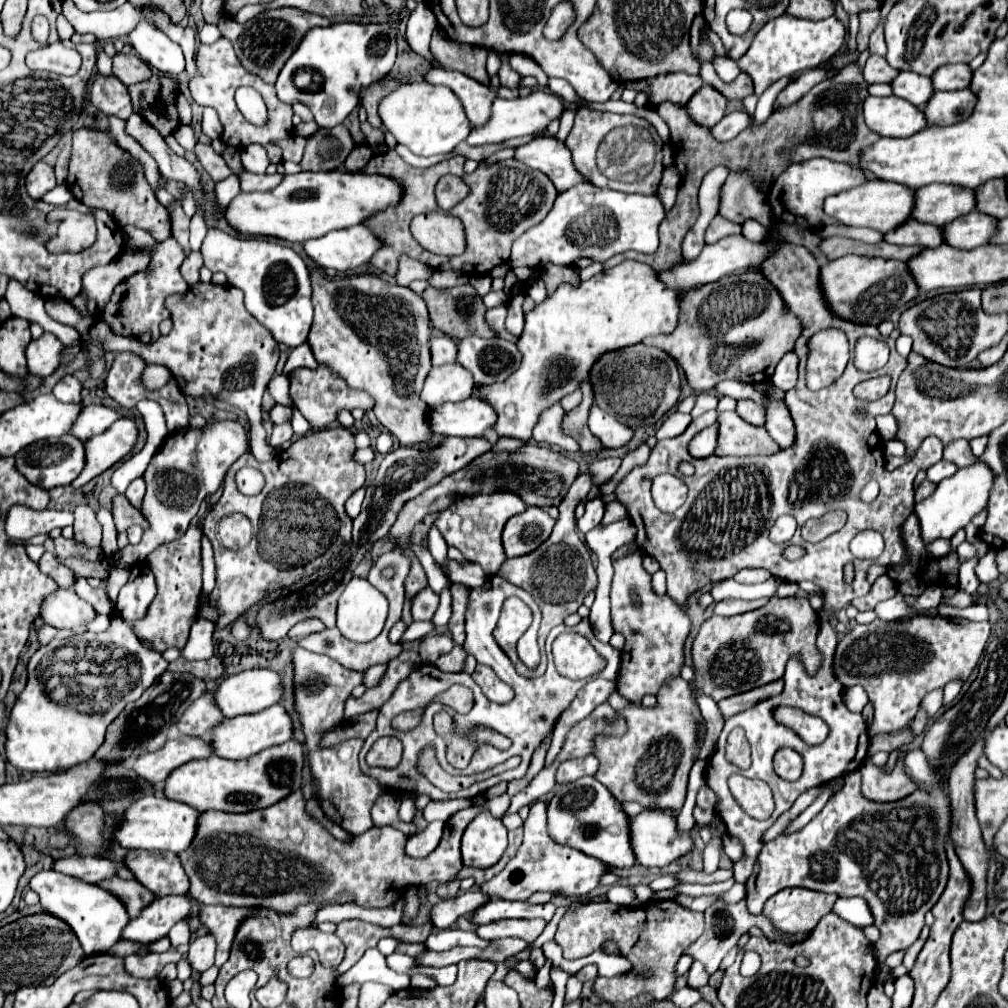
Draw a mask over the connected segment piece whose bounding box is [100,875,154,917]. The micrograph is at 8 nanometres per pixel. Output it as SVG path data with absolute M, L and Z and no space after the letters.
M110 877L110 881L104 881L100 885L102 889L114 893L114 897L118 897L124 905L130 917L136 917L148 903L154 901L154 893L150 893L144 885L140 885L138 881L126 881L120 877Z

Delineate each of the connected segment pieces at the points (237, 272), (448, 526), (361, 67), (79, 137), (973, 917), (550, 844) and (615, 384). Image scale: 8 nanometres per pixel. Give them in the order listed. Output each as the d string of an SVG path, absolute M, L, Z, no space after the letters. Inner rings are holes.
M212 227L202 243L202 255L204 255L204 267L208 267L212 273L224 273L228 277L228 283L232 287L238 287L246 295L246 309L272 333L272 337L278 343L284 343L288 347L298 347L306 341L310 325L312 325L312 287L310 287L310 271L302 257L298 257L290 247L278 245L274 241L264 239L240 239L232 237L216 227Z
M506 491L490 495L464 495L438 513L436 527L444 535L446 543L454 545L468 561L478 563L488 575L496 575L502 561L506 559L502 549L502 529L510 517L526 511L526 507L528 505L522 501L522 497Z
M334 23L330 27L310 29L294 55L288 59L278 75L276 91L284 103L304 103L312 109L318 127L332 129L344 123L348 113L358 105L358 93L368 85L384 79L396 59L396 37L390 37L390 25L360 25L360 23ZM298 69L318 69L320 81L316 89L302 91L294 85L294 73Z
M81 128L74 133L74 147L70 159L70 173L66 179L70 193L90 209L108 211L122 227L134 225L152 233L156 241L170 237L170 213L158 203L152 187L148 185L142 165L132 161L132 155L116 147L106 131Z
M982 739L970 747L968 753L964 753L964 757L960 757L960 761L950 769L948 775L948 797L950 797L950 839L954 841L954 849L958 853L958 859L962 861L962 867L966 869L966 873L970 873L970 883L974 885L974 893L968 895L968 901L964 905L962 917L966 921L980 921L982 917L986 917L988 913L988 901L986 901L986 875L988 875L988 867L990 867L990 853L982 841L982 833L980 833L980 825L976 819L976 811L974 811L974 769L978 767L976 761L978 757L984 753L982 749Z
M538 801L530 807L530 815L524 821L524 841L516 853L516 857L490 881L480 885L488 897L508 899L508 901L526 901L536 891L548 891L552 895L560 893L566 897L588 897L596 887L600 875L606 873L606 865L596 861L594 857L586 857L584 853L558 845L548 837L546 831L546 803Z
M642 343L600 357L592 369L590 383L596 405L630 429L656 425L680 397L680 373L676 361L662 349L646 347Z

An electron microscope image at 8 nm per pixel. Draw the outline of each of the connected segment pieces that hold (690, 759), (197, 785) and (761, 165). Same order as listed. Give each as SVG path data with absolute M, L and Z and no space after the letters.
M674 677L674 681L662 685L654 709L616 709L626 721L624 737L598 735L594 741L594 757L600 761L594 777L614 795L614 799L638 801L646 809L672 811L672 817L678 817L686 797L688 773L702 745L698 729L704 725L700 709L690 695L688 683L682 677Z
M294 739L274 745L262 753L256 753L254 757L230 761L222 757L208 757L208 759L196 759L188 761L186 765L180 765L170 773L164 785L164 795L182 801L198 813L204 811L228 811L228 813L246 813L254 809L264 809L292 791L300 789L302 785L302 771L304 771L304 753L302 745Z
M850 63L848 67L840 69L840 73L828 81L822 81L818 85L814 85L798 103L786 107L784 111L778 111L778 113L772 113L762 125L756 125L754 123L754 117L750 117L750 125L748 129L744 129L738 137L734 137L732 141L728 143L718 143L712 135L710 135L710 129L706 127L700 127L696 125L694 121L690 121L688 113L686 113L686 107L680 107L680 105L674 105L674 103L662 103L658 105L658 113L660 117L668 123L670 127L670 137L672 137L672 151L674 151L674 165L676 169L680 171L680 187L678 187L678 229L676 233L672 229L666 229L666 233L662 233L660 237L660 247L656 249L656 253L652 255L638 255L638 253L622 253L622 255L616 255L612 259L608 259L604 263L604 267L614 267L618 263L622 263L624 259L634 259L634 261L640 261L640 263L646 263L650 265L654 271L662 271L666 269L668 265L672 267L676 261L678 261L678 255L680 255L680 245L682 245L682 239L686 235L686 231L696 223L698 219L698 189L700 189L700 183L704 179L704 175L718 167L718 165L724 165L728 167L730 171L748 171L748 175L754 179L754 185L760 187L762 179L766 179L768 185L772 185L776 181L778 175L782 175L782 169L786 169L786 165L792 165L794 161L806 161L806 159L812 159L812 157L826 157L826 159L832 159L832 161L842 161L842 163L848 163L852 167L858 167L858 153L862 147L866 145L872 145L874 141L880 139L878 133L870 131L864 123L864 117L862 117L862 103L864 99L868 97L868 91L866 91L868 83L864 81L862 73L858 71L856 63Z

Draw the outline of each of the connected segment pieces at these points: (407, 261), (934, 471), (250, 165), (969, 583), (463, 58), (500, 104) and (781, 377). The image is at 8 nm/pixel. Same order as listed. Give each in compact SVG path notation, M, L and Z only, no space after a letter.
M400 257L398 259L398 273L394 275L394 279L396 279L398 285L406 285L408 287L410 281L428 279L430 275L432 275L432 271L426 265L418 263L418 261L410 259L410 257Z
M938 461L936 465L932 465L930 469L928 469L928 479L930 481L942 481L942 479L946 479L946 477L952 476L958 467L949 461Z
M248 145L246 149L242 149L240 159L242 165L252 173L266 173L266 167L270 165L266 149L262 149L262 145Z
M974 557L963 563L959 568L959 585L960 590L968 594L974 594L979 585L979 581L975 574L975 567L979 559Z
M434 31L430 49L434 59L440 63L440 67L460 71L476 81L490 85L490 77L486 73L486 49L468 47L450 41L442 31Z
M532 91L528 97L516 97L516 99L500 99L496 97L492 101L492 111L490 111L490 121L480 127L472 127L470 137L466 137L468 145L488 145L488 143L502 143L514 137L530 135L534 131L546 129L552 119L558 119L562 115L562 101L550 93L550 91Z
M790 351L780 359L772 375L772 383L782 391L790 391L796 385L796 379L798 379L798 357Z

